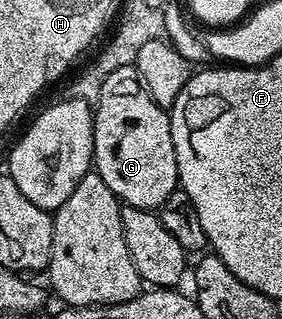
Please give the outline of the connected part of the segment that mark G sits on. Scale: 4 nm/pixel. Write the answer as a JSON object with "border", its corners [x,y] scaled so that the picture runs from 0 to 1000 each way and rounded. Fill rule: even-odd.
{"border":[[[472,204],[397,223],[355,273],[333,361],[330,527],[397,586],[433,643],[557,661],[635,589],[603,357],[525,298]]]}

